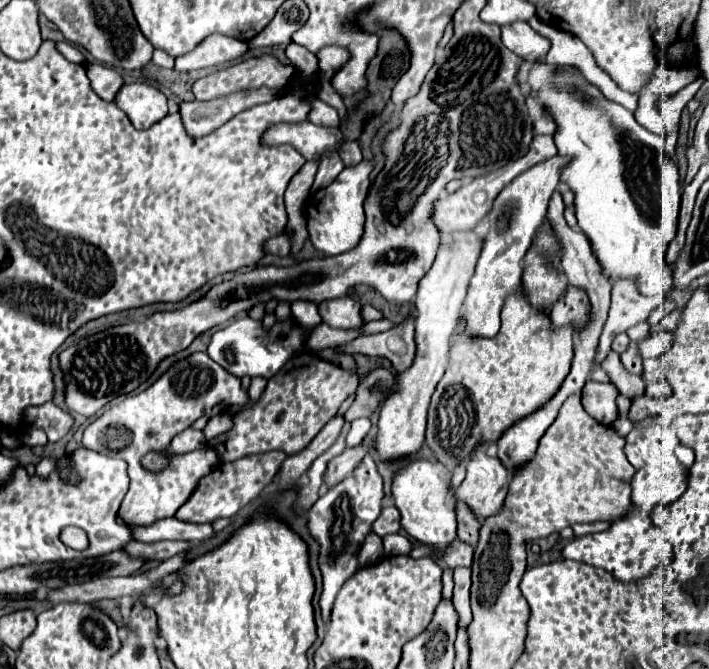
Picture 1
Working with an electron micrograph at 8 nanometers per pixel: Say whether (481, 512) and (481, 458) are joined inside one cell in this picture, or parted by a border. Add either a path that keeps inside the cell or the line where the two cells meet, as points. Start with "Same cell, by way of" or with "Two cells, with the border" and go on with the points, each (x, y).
Same cell, by way of (488, 500), (490, 473)

